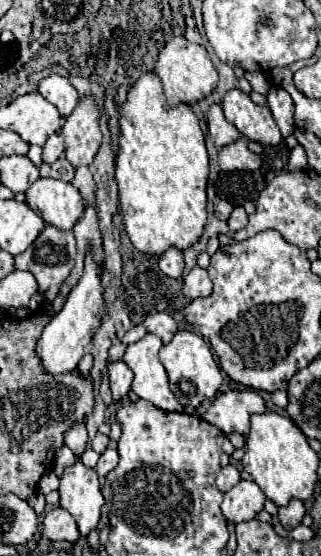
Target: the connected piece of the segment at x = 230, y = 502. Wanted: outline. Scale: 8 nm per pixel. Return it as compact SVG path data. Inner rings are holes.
M240 481L224 493L222 513L230 523L254 519L264 509L266 495L254 481Z

